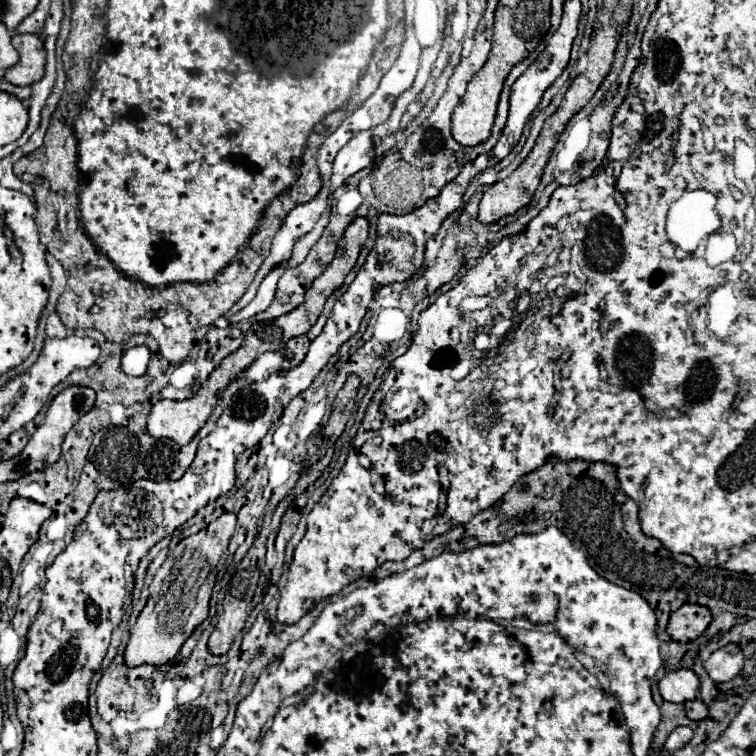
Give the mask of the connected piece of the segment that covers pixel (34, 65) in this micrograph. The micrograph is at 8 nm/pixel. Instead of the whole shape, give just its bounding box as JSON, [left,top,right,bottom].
[4,35,44,85]

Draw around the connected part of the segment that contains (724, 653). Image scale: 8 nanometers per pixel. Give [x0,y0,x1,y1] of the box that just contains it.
[704,643,744,683]

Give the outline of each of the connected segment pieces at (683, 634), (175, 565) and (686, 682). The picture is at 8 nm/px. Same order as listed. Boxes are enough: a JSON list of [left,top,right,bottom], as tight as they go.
[[668,603,712,643],[124,513,236,667],[658,669,700,703]]

